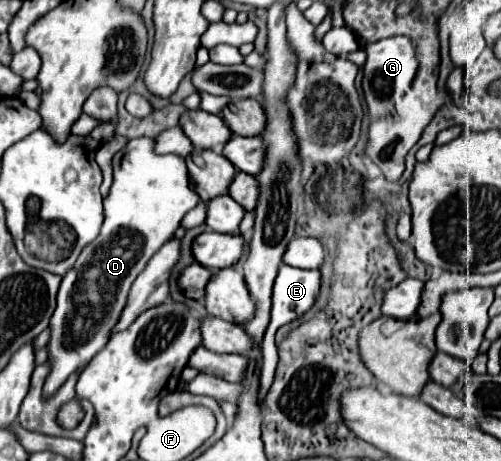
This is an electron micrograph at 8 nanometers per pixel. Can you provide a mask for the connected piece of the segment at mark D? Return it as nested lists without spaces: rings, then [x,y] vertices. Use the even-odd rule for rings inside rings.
[[[137,137],[113,157],[113,185],[103,199],[105,221],[101,233],[81,251],[57,293],[57,309],[49,323],[47,363],[51,371],[43,385],[45,399],[53,397],[69,375],[83,369],[107,345],[127,305],[135,277],[175,237],[187,211],[201,201],[191,189],[185,159],[175,153],[155,153],[155,143],[153,137]]]

